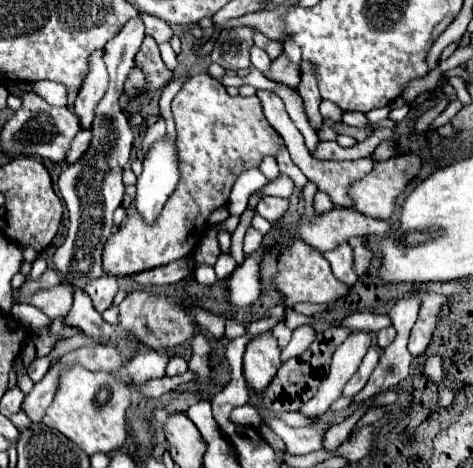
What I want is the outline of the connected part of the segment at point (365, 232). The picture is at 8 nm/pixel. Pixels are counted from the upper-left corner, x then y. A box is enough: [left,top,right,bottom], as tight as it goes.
[299,209,391,251]

